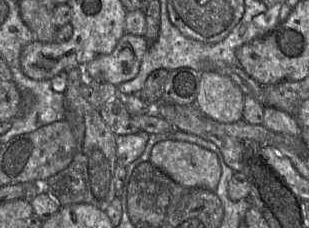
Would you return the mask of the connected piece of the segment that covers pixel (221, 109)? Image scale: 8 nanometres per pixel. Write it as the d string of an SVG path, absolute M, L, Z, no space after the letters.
M205 71L200 76L195 106L217 122L234 123L243 119L244 94L228 76Z

